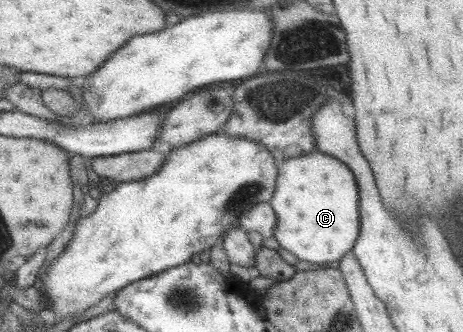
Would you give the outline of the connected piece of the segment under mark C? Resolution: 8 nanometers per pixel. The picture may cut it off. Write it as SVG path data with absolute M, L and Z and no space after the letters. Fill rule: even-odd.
M314 151L277 163L275 188L269 204L276 216L272 237L298 259L299 266L335 264L350 252L359 232L358 186L341 161Z

